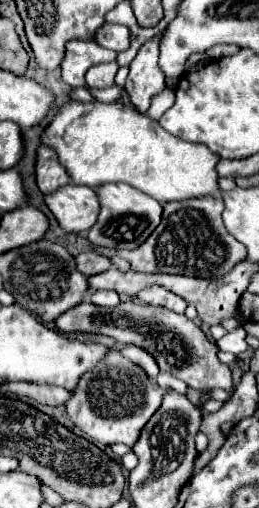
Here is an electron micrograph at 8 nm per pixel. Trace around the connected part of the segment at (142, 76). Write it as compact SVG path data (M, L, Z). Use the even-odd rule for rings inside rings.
M157 34L151 40L147 40L139 48L135 60L129 66L125 90L131 98L131 102L137 106L137 110L143 114L147 112L151 98L165 88L165 76L161 74L161 68L157 64L161 38L163 38L163 34Z

